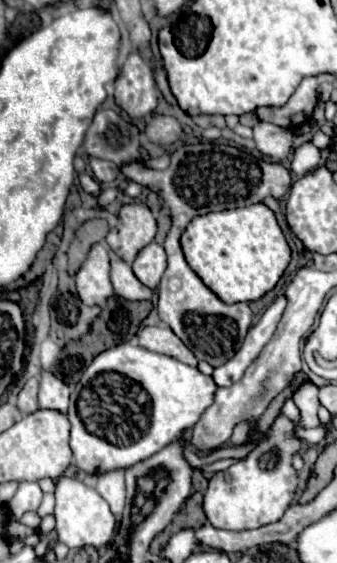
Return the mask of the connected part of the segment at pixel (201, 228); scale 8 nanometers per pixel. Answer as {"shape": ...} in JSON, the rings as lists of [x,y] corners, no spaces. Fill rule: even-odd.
{"shape":[[[265,204],[193,218],[181,236],[181,248],[189,266],[225,304],[259,300],[275,288],[291,260],[289,244]]]}

